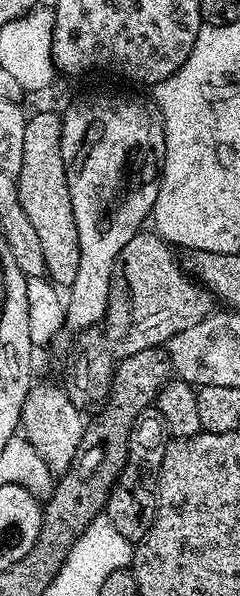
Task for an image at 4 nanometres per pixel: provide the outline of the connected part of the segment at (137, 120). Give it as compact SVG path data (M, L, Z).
M88 93L85 97L76 97L68 105L68 110L62 113L62 159L66 167L66 179L70 187L70 203L74 211L74 227L78 227L78 272L74 283L66 289L66 325L72 331L91 329L99 326L106 315L106 307L110 299L110 279L114 275L114 263L118 259L118 251L134 239L136 233L145 228L146 222L151 218L152 208L158 199L158 187L160 177L164 173L164 152L166 151L166 131L164 120L160 114L160 108L156 106L155 100L144 97L127 97L124 93Z

